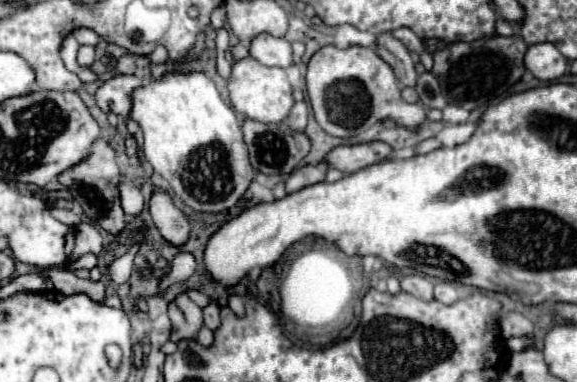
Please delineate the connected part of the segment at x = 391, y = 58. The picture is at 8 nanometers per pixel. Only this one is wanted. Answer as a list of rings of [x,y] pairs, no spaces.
[[[382,33],[378,37],[376,51],[394,69],[398,81],[404,87],[414,87],[418,73],[416,73],[412,57],[410,57],[410,51],[396,37],[392,37],[392,33]]]

